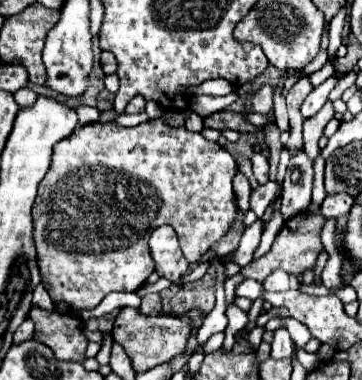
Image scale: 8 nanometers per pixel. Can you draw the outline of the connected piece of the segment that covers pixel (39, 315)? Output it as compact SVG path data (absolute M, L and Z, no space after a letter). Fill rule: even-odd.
M32 310L32 322L36 326L34 338L52 348L56 358L84 362L88 340L80 332L82 322L78 318L46 310Z

